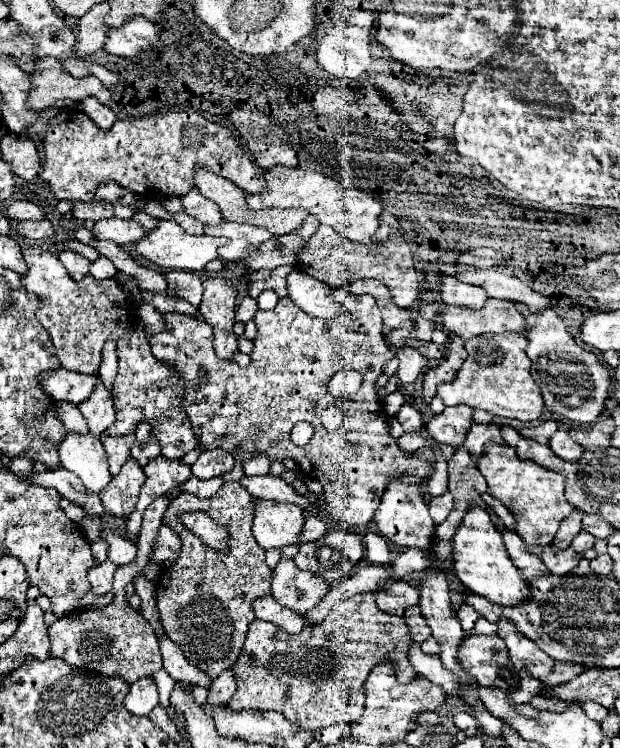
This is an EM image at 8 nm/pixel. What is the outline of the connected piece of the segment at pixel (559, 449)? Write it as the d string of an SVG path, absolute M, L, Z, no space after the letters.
M562 429L550 437L548 445L552 453L558 455L562 461L576 461L584 453L584 449L568 435L568 431L562 431Z

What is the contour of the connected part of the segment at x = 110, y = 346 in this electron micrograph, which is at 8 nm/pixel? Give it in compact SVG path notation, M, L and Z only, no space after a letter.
M108 339L104 343L104 351L102 351L102 365L100 365L100 371L98 375L104 379L104 385L108 389L112 389L112 383L116 379L116 373L118 373L118 359L116 359L116 341L114 339Z

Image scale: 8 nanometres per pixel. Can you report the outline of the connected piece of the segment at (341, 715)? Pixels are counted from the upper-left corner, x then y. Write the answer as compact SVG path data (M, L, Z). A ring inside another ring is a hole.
M372 593L338 601L320 625L308 625L298 635L284 633L276 625L256 619L250 623L244 649L240 651L240 657L232 667L238 689L230 699L228 707L232 711L242 709L278 711L290 723L296 723L304 731L316 731L320 727L336 723L356 723L364 707L364 689L362 689L364 681L378 663L390 659L394 663L398 682L401 684L408 684L408 681L417 677L405 651L410 641L412 639L408 635L408 627L404 627L402 617L380 611Z

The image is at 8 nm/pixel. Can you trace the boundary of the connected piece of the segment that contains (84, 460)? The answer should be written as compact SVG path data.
M66 433L66 437L58 445L58 455L62 467L76 473L88 493L100 493L112 479L108 471L106 451L100 437L96 435Z

